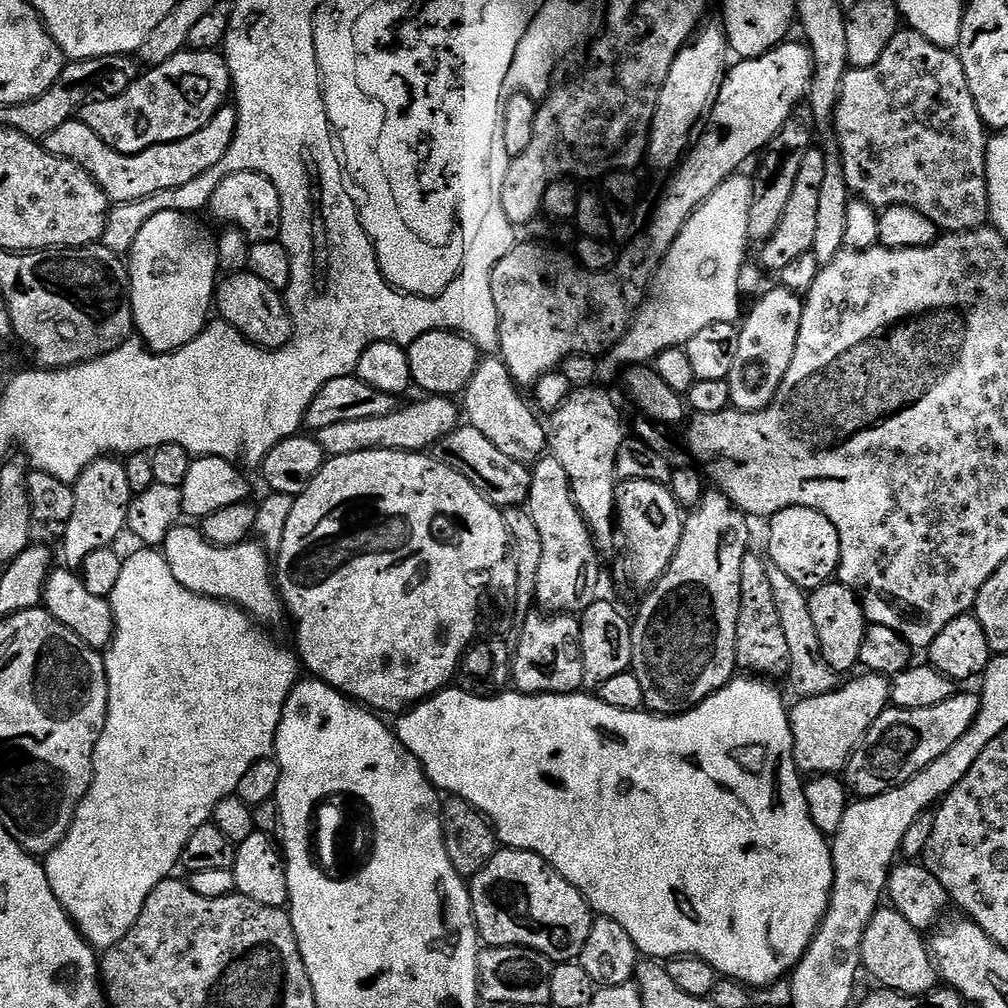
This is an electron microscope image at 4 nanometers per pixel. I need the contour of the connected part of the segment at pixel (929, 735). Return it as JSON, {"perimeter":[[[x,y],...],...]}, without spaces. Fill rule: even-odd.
{"perimeter":[[[975,691],[963,692],[951,696],[946,702],[938,702],[938,706],[926,706],[922,710],[885,708],[848,759],[847,787],[860,798],[886,794],[886,790],[910,782],[910,778],[923,772],[934,758],[942,758],[942,754],[946,754],[946,750],[950,750],[966,730],[970,730],[980,713],[979,695]]]}

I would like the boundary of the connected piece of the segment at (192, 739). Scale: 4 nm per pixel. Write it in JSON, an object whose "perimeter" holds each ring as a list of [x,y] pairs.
{"perimeter":[[[148,546],[139,550],[141,552],[127,557],[122,566],[122,574],[118,574],[118,586],[114,586],[110,597],[116,631],[112,634],[112,643],[103,653],[108,679],[108,717],[92,755],[92,785],[88,787],[82,803],[76,807],[66,838],[43,861],[44,872],[58,902],[68,912],[72,923],[80,929],[84,939],[96,950],[113,948],[118,942],[122,942],[122,938],[126,938],[134,922],[138,922],[138,914],[142,914],[146,898],[150,898],[156,887],[175,873],[172,871],[176,864],[178,868],[181,863],[186,842],[190,842],[190,834],[194,834],[198,826],[211,821],[218,802],[235,793],[238,782],[242,782],[242,774],[246,774],[250,766],[273,755],[286,698],[298,683],[297,657],[289,649],[288,653],[286,649],[279,648],[264,633],[267,631],[244,609],[237,608],[235,604],[225,604],[223,600],[207,600],[204,596],[186,590],[186,586],[182,586],[182,582],[178,582],[178,578],[170,574],[170,566],[163,551],[153,550]]]}

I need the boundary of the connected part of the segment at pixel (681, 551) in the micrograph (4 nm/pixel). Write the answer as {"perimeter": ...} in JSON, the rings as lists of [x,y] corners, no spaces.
{"perimeter":[[[712,490],[705,495],[704,499],[687,513],[684,520],[684,533],[678,542],[678,550],[670,562],[670,566],[662,574],[662,578],[652,585],[648,596],[640,604],[640,613],[632,625],[632,666],[630,671],[640,687],[640,696],[644,699],[644,708],[658,716],[679,716],[682,712],[688,712],[691,708],[697,708],[706,698],[710,698],[718,690],[725,688],[737,675],[738,665],[736,663],[736,635],[738,634],[738,622],[742,615],[740,610],[740,579],[742,578],[742,562],[748,548],[748,524],[743,512],[736,505],[728,501],[727,496],[719,490]]]}

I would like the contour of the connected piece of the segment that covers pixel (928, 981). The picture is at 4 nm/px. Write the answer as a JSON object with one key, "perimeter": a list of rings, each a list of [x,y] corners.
{"perimeter":[[[881,906],[870,918],[870,926],[866,926],[866,934],[862,938],[862,950],[860,959],[865,973],[869,972],[877,980],[881,989],[889,992],[901,992],[903,996],[925,996],[927,992],[933,991],[937,987],[938,977],[936,965],[932,962],[932,954],[929,945],[922,937],[921,929],[910,926],[902,914],[898,914],[891,906]]]}

